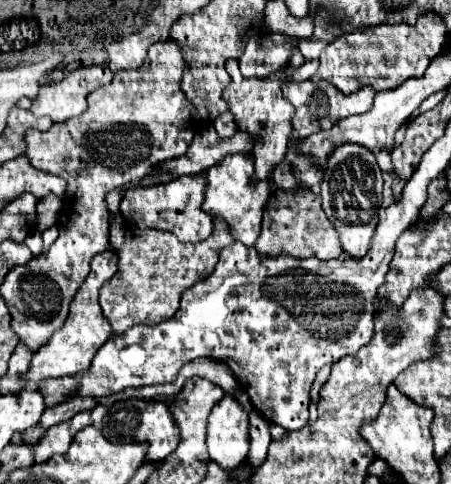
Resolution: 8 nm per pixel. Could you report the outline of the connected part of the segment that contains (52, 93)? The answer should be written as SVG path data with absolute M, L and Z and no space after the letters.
M107 64L80 67L70 77L64 77L58 87L42 87L40 95L34 99L30 111L34 115L48 115L52 121L66 121L74 115L80 115L86 111L86 97L99 87L109 85L114 75Z

